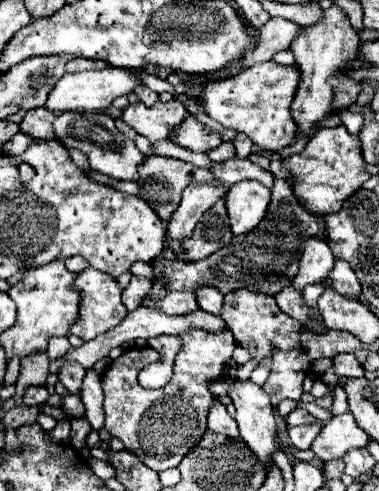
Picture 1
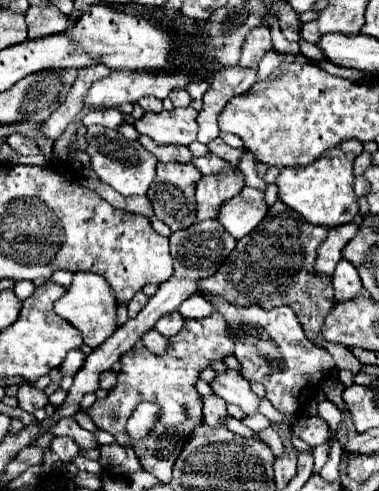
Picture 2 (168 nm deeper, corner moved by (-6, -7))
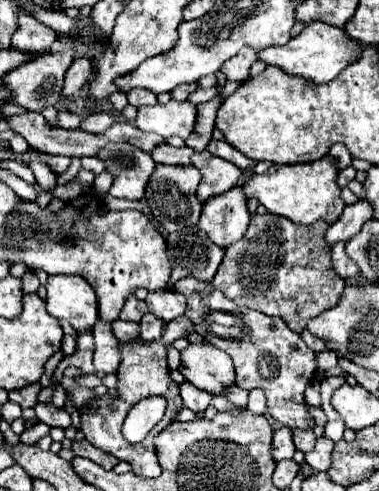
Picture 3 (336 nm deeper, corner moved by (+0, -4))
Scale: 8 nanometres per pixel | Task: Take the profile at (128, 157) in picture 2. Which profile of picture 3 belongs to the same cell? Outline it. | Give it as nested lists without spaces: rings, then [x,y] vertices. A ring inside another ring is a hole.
[[[119,142],[107,144],[97,156],[113,174],[113,186],[109,190],[113,198],[141,200],[145,196],[147,180],[155,168],[155,162],[147,152],[141,152],[127,142]]]

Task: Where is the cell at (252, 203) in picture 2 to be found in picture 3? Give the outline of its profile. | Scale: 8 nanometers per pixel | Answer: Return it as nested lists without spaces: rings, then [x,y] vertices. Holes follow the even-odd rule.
[[[231,188],[221,196],[213,196],[203,204],[203,212],[197,228],[213,240],[219,248],[227,248],[241,240],[247,230],[251,214],[247,210],[247,198],[241,188]]]

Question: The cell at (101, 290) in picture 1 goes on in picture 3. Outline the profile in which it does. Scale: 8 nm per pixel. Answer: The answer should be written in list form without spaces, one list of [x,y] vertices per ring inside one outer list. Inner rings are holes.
[[[49,276],[47,312],[59,320],[67,320],[79,334],[89,332],[99,320],[97,296],[89,282],[81,276]]]

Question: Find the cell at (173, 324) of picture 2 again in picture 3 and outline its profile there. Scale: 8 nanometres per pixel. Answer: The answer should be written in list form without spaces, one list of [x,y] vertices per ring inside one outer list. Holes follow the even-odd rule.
[[[145,314],[139,322],[139,328],[141,328],[141,338],[143,340],[157,340],[157,336],[161,336],[161,330],[163,330],[165,322],[155,318],[153,314]]]

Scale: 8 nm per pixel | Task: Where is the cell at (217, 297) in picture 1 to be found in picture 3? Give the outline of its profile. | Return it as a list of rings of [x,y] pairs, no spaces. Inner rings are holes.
[[[157,290],[157,292],[149,292],[145,298],[149,312],[153,312],[157,318],[169,322],[175,320],[179,316],[183,316],[185,312],[185,296],[171,292],[171,290]]]

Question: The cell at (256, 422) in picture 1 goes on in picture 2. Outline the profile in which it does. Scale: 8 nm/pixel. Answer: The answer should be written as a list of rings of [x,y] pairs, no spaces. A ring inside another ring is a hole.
[[[229,369],[225,373],[219,373],[215,377],[215,381],[211,383],[211,389],[213,389],[215,395],[225,399],[227,403],[233,403],[233,405],[241,407],[245,415],[255,415],[257,409],[259,409],[261,397],[257,397],[251,391],[249,381],[233,369]]]

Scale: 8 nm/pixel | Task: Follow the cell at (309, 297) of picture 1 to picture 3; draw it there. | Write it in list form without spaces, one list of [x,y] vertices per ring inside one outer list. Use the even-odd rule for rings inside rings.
[[[337,242],[333,246],[333,266],[335,266],[335,272],[345,280],[353,278],[359,272],[357,264],[353,264],[353,260],[349,260],[349,256],[345,254],[345,242]]]

